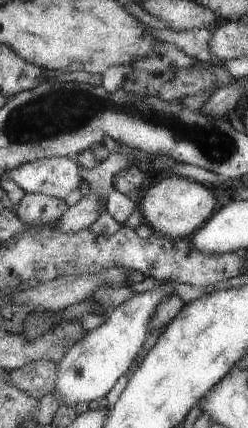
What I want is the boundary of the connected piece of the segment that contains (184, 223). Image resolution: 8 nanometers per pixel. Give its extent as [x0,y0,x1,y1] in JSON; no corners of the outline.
[136,175,217,239]

